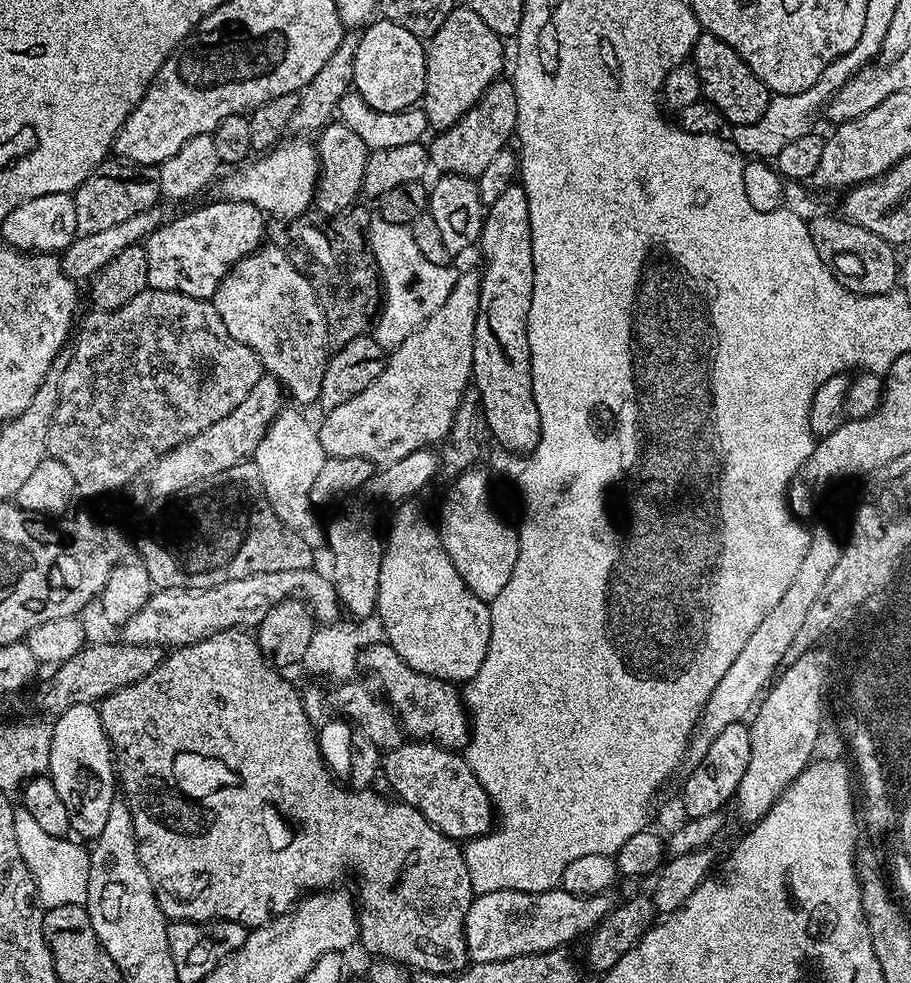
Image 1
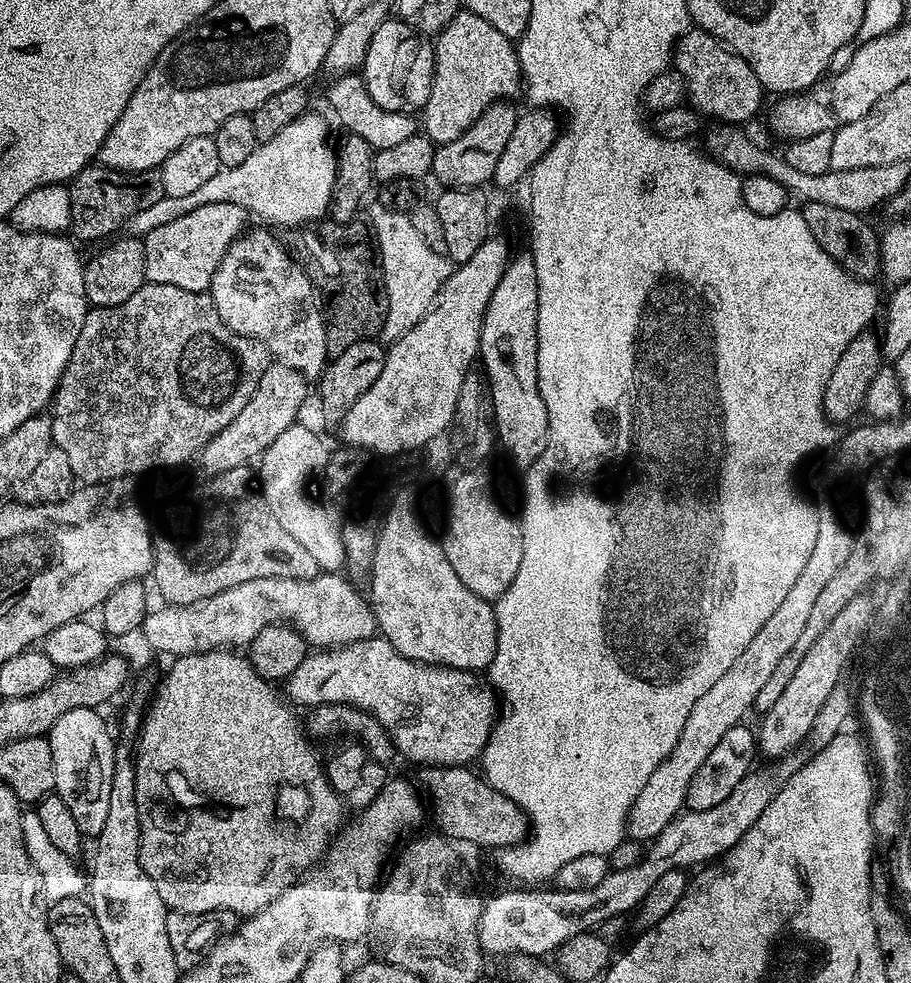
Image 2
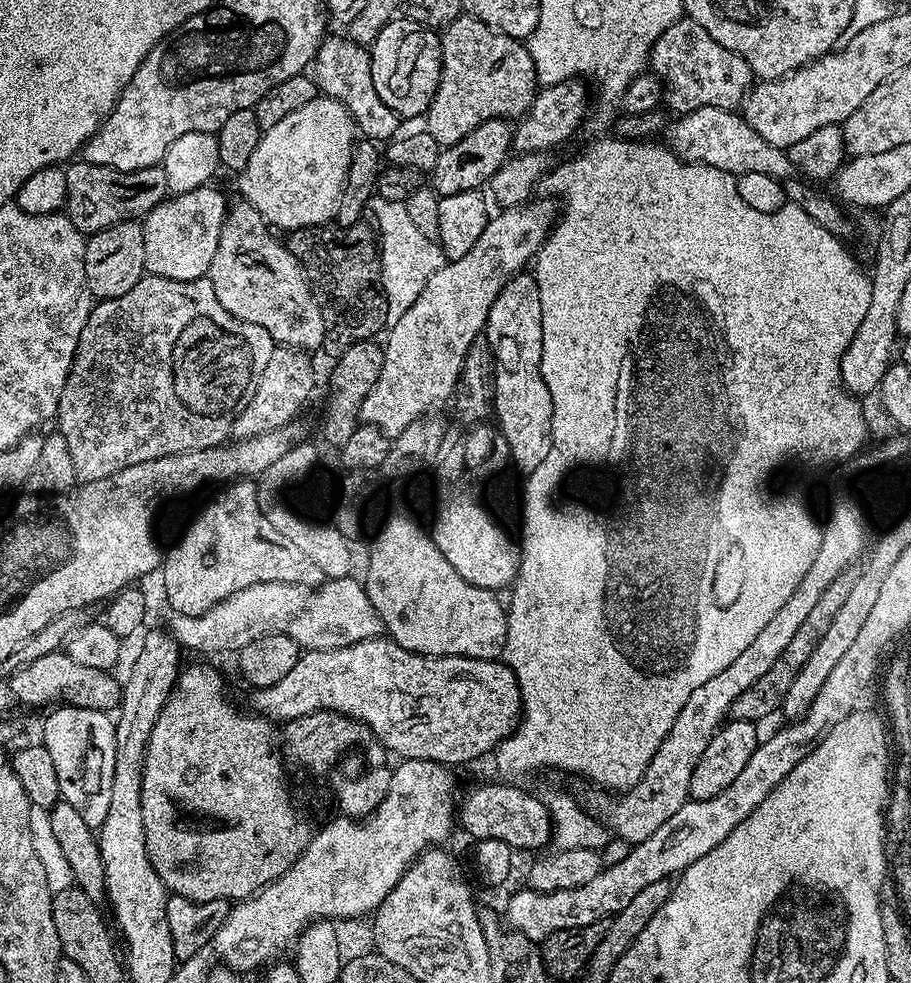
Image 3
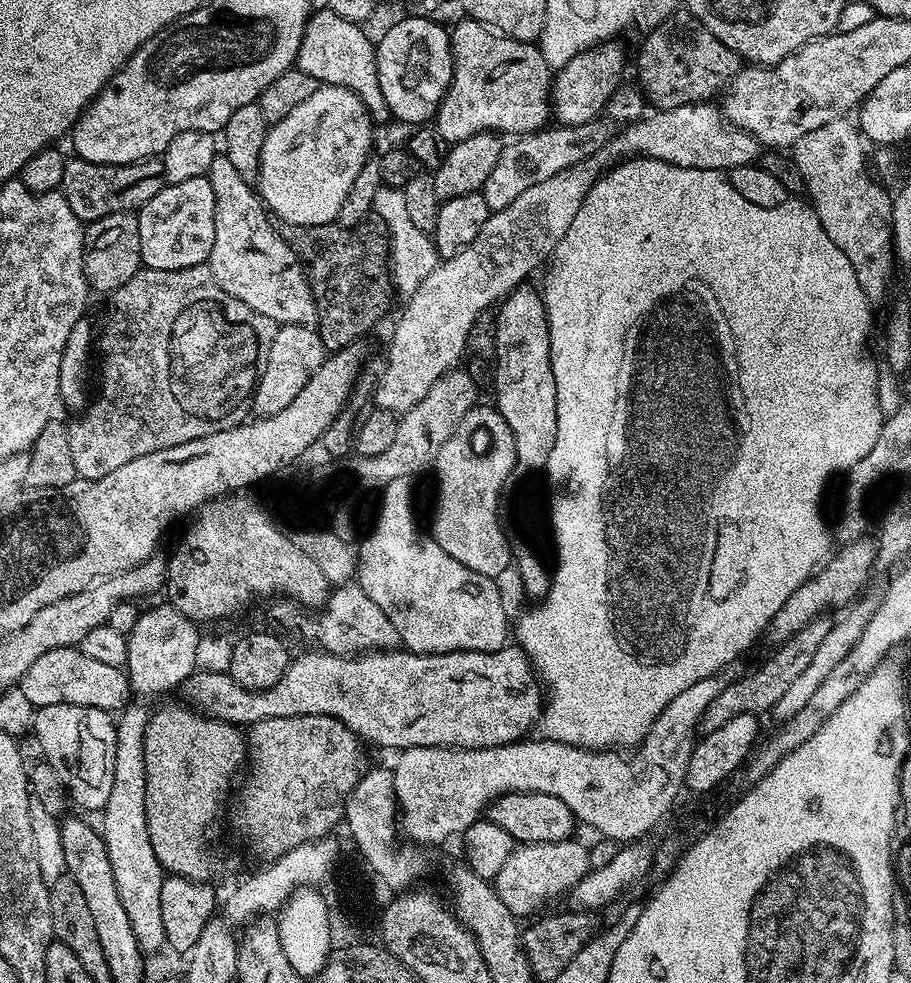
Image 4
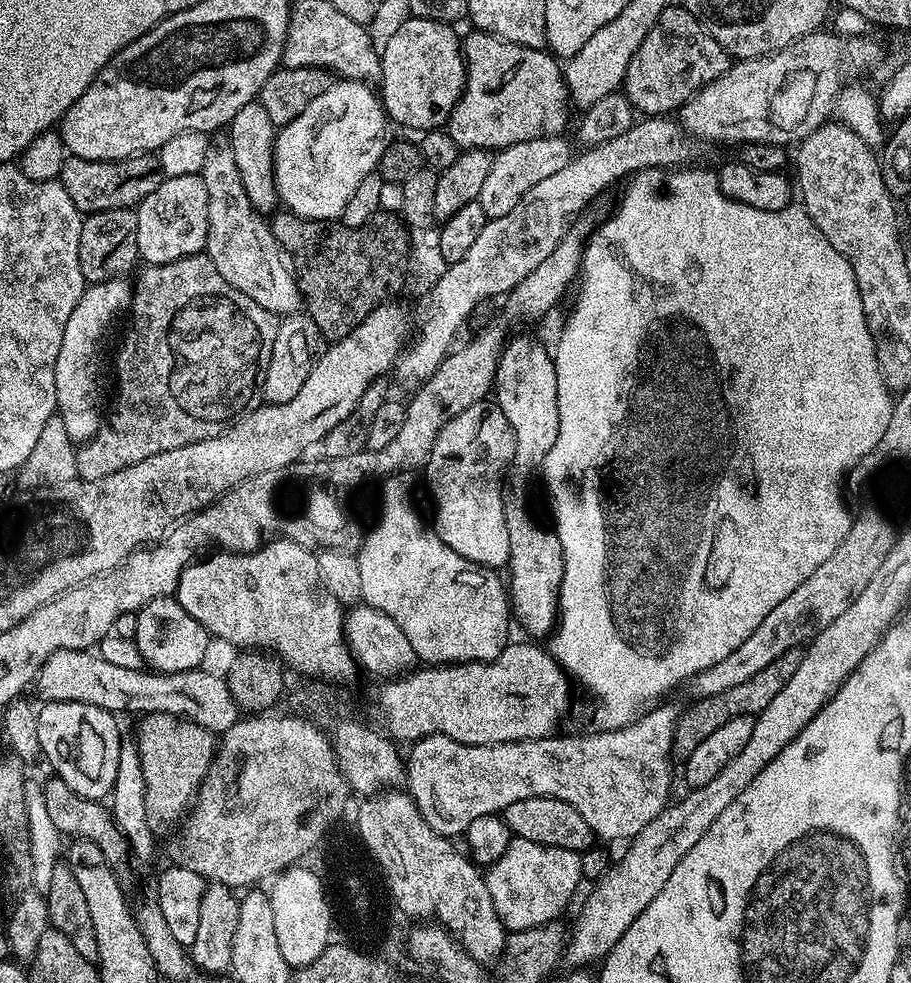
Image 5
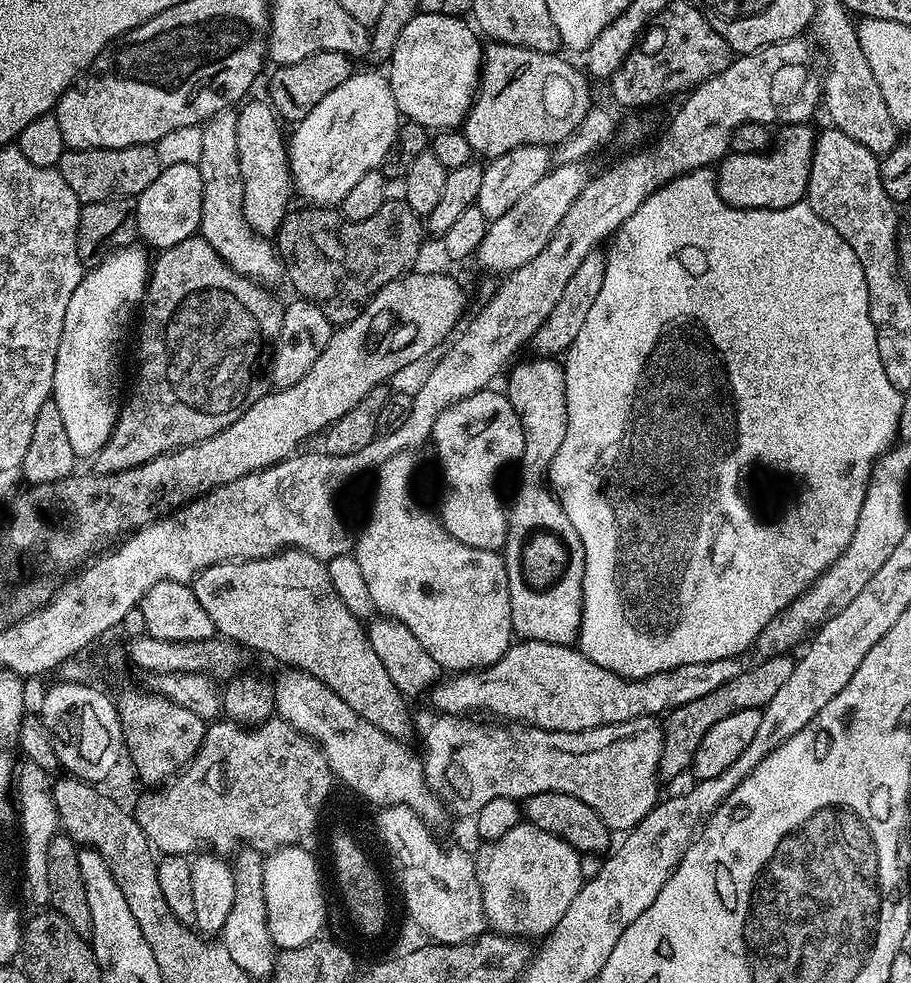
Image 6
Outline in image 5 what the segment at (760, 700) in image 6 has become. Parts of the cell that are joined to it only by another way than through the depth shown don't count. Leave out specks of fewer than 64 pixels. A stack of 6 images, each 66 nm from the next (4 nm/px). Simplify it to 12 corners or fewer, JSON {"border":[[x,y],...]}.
{"border":[[791,648],[754,678],[692,700],[676,720],[673,757],[687,760],[730,718],[759,716],[798,671]]}

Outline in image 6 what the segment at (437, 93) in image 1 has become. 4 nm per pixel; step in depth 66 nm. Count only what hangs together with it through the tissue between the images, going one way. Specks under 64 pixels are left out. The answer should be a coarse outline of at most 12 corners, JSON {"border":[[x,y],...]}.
{"border":[[489,43],[477,157],[560,144],[594,106],[560,54]]}

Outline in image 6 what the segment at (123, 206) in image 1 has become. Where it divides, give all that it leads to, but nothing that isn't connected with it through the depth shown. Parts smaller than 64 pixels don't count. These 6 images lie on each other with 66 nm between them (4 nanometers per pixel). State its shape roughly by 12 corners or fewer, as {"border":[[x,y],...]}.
{"border":[[155,147],[65,150],[81,205],[135,198],[162,167]]}

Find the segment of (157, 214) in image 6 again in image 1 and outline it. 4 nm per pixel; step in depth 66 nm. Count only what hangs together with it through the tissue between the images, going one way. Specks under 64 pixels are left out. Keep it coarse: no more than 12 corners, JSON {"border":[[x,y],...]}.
{"border":[[223,198],[146,239],[148,287],[211,300],[266,216]]}

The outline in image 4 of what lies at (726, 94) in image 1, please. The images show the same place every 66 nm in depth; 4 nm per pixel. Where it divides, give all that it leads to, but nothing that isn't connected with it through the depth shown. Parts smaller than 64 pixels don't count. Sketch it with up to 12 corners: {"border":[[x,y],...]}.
{"border":[[687,10],[636,56],[653,109],[711,101],[741,56]]}

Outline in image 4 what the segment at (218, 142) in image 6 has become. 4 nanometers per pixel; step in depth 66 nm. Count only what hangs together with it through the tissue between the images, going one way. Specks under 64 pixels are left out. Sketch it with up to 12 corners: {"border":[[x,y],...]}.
{"border":[[230,158],[210,162],[213,278],[277,326],[315,325],[304,266]]}

